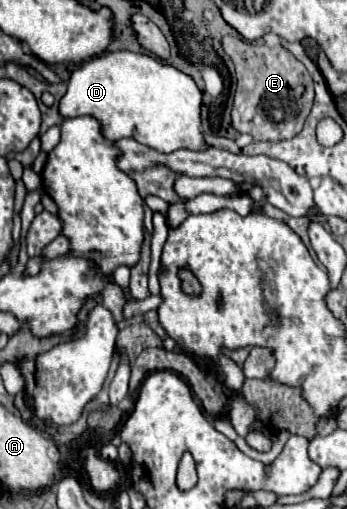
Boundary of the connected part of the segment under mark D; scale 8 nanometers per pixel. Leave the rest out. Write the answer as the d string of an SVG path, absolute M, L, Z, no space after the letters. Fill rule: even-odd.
M116 50L116 52L104 52L96 58L90 58L72 70L66 92L58 102L58 112L62 118L74 118L86 114L98 118L104 128L104 136L108 140L134 138L138 142L144 142L146 146L152 146L154 150L172 152L180 148L190 148L190 150L206 148L200 130L200 104L202 104L202 92L198 90L194 80L184 72L176 70L170 64L158 62L148 54Z

